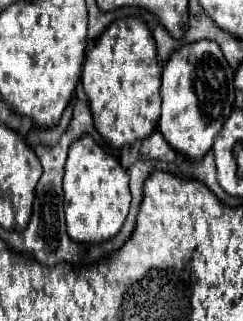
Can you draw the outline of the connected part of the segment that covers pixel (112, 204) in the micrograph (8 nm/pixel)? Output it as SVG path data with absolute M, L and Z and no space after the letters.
M84 135L70 145L64 175L64 209L70 239L76 243L100 243L120 231L130 207L128 179L128 171L120 161L102 151L92 135Z

